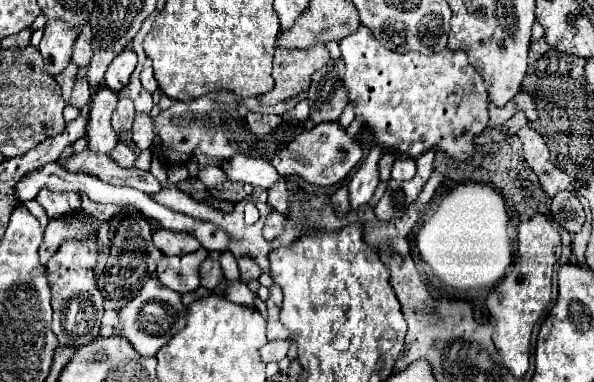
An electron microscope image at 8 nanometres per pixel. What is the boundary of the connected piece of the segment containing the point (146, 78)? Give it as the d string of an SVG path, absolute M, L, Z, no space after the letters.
M151 67L146 68L142 71L140 75L140 80L141 80L142 86L144 86L144 88L146 88L148 92L154 92L154 90L158 88L158 82L156 82L154 78L153 69Z

